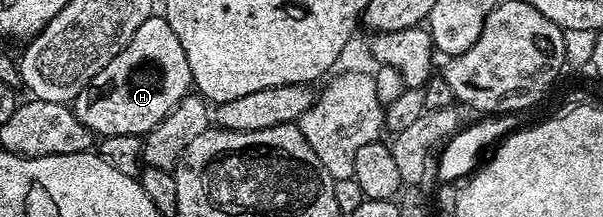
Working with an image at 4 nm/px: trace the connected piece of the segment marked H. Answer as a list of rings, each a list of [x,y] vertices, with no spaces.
[[[152,16],[144,20],[140,28],[136,28],[136,36],[128,40],[126,47],[104,68],[100,68],[96,76],[92,76],[90,83],[74,98],[72,109],[75,116],[89,130],[94,131],[95,135],[140,134],[145,136],[152,128],[156,128],[156,124],[160,124],[160,120],[164,120],[164,116],[168,116],[168,112],[172,112],[172,108],[176,108],[176,104],[180,104],[180,100],[191,93],[191,90],[188,56],[184,56],[184,48],[180,40],[176,40],[176,32],[172,32],[165,17]]]

